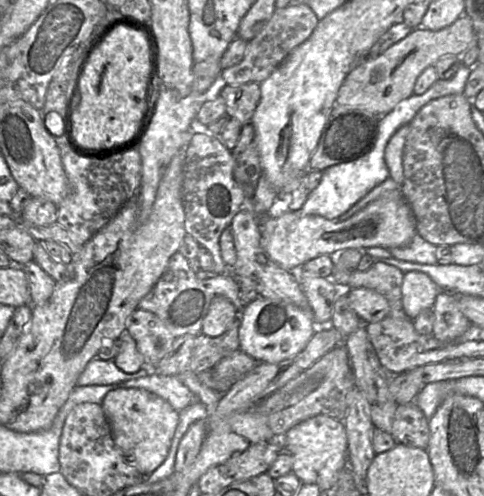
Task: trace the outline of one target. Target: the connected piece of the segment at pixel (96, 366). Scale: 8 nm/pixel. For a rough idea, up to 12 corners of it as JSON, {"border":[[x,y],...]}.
{"border":[[93,358],[78,378],[78,386],[109,385],[145,377],[155,367],[134,373],[114,360]]}

